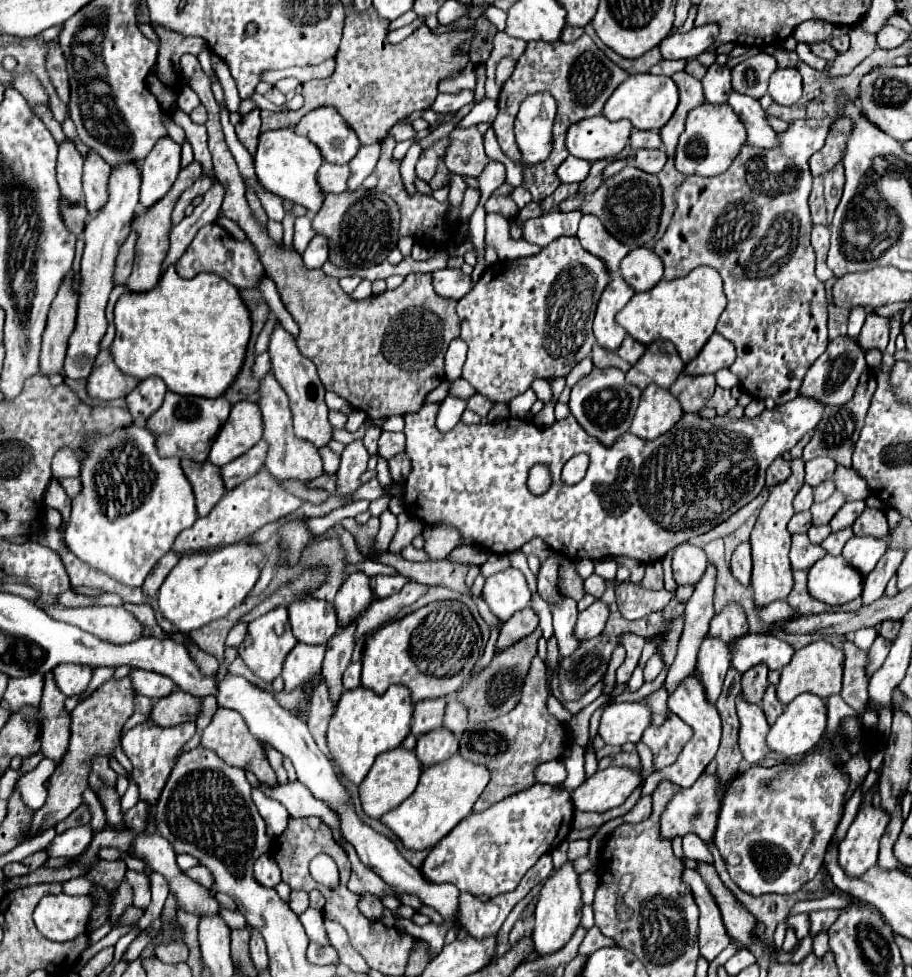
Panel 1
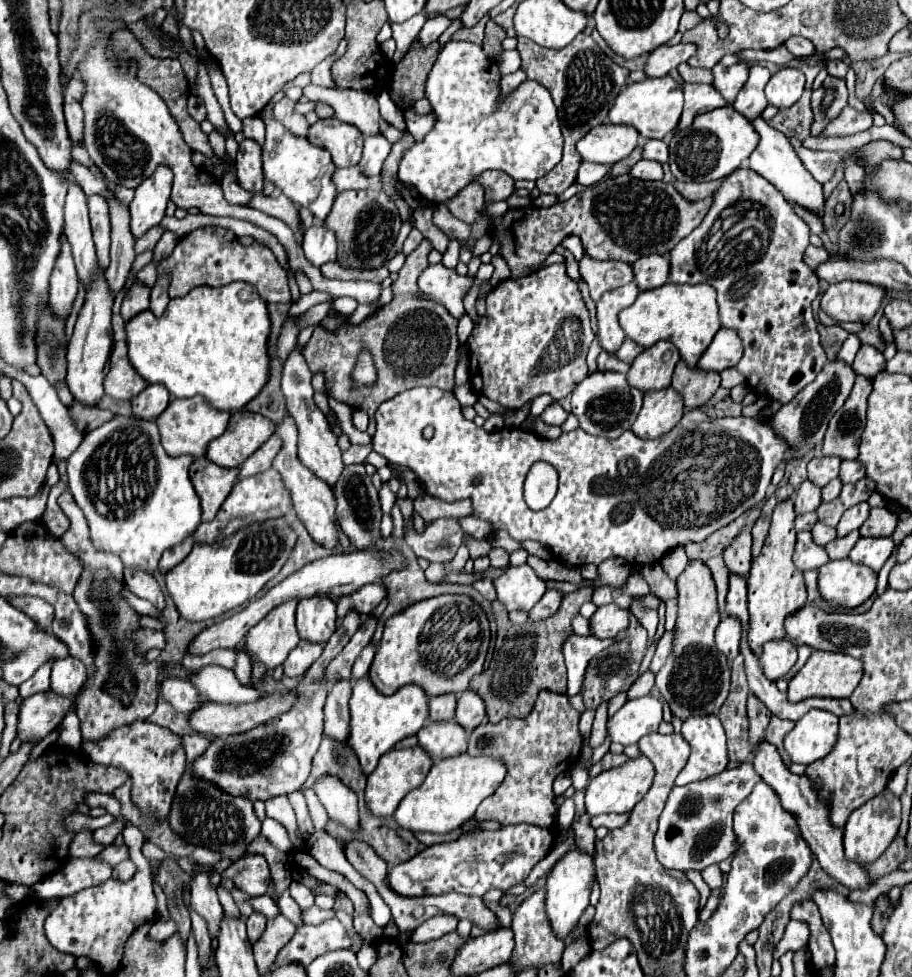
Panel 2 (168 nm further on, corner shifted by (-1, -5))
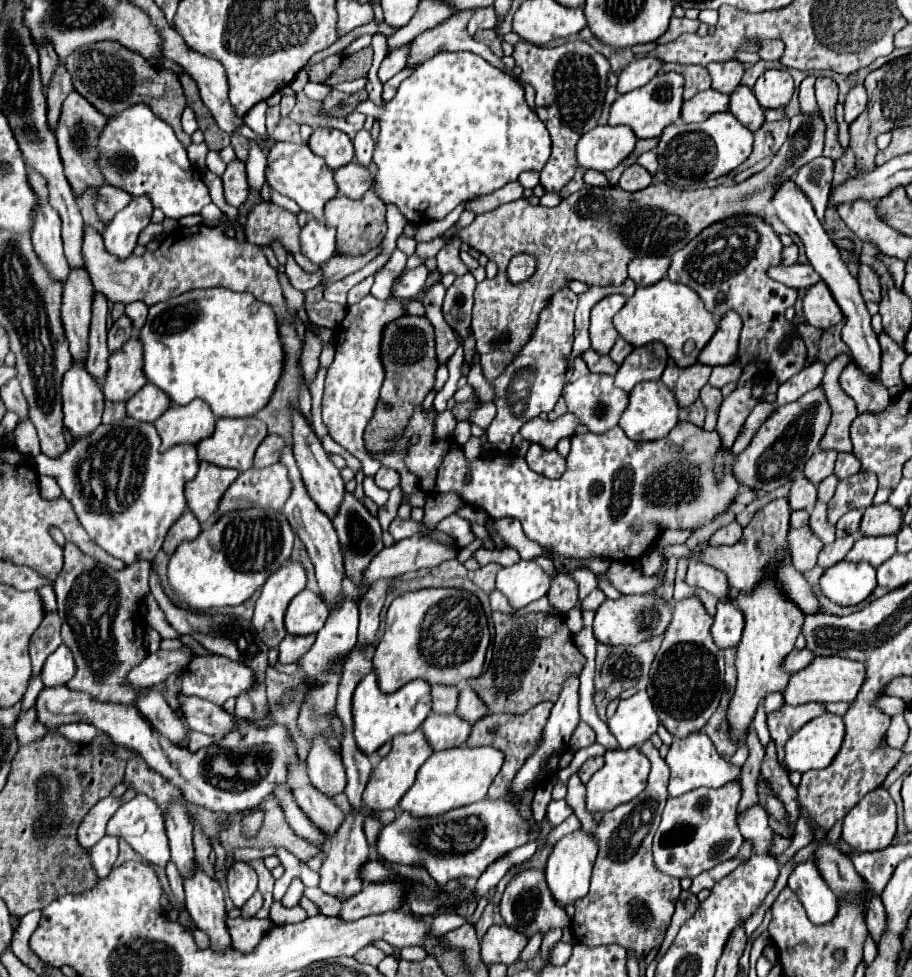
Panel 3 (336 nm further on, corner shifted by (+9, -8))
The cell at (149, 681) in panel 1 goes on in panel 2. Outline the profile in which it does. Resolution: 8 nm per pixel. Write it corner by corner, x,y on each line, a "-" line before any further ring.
166,678
160,682
160,696
172,704
178,712
192,712
202,704
202,696
196,692
196,688
180,678

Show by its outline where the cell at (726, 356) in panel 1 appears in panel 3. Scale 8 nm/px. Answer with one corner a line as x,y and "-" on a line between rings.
728,311
724,319
720,319
720,327
708,345
702,349
698,361
702,365
730,365
738,359
738,337
740,337
740,315
736,311

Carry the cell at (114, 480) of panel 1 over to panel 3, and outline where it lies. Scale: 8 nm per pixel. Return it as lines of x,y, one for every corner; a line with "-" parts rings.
126,417
120,423
100,425
90,437
70,445
70,449
58,459
44,459
44,455
40,453
34,463
40,475
56,477
62,495
72,503
74,513
88,535
112,557
122,559
126,565
130,565
140,559
152,561
160,551
168,529
186,509
184,485
190,477
196,477
200,459
196,455
196,447
190,443
176,445
160,453
160,435
154,425

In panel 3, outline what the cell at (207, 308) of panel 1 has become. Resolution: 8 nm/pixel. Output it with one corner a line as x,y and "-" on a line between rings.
224,287
188,291
188,293
178,295
178,301
166,301
166,303
152,305
150,307
150,325
144,325
140,329
140,341
144,343
144,375
146,375
146,379
150,383
156,383
156,387
160,387
162,391
166,391
176,405
188,405
192,399
204,399
216,417
252,417
258,411
262,411
270,403
272,393
276,391
276,385
278,385
282,369
284,369
284,349
282,349
282,343
278,337
278,319
276,319
274,309
270,305
258,301
250,293
236,293
236,291
230,291

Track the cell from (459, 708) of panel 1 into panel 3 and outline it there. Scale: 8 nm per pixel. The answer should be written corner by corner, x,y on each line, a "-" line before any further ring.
460,683
458,687
460,687
460,699
458,699
456,715
466,719
468,723
476,723
480,717
488,713
484,707
484,701
476,695
476,691
472,691
468,683

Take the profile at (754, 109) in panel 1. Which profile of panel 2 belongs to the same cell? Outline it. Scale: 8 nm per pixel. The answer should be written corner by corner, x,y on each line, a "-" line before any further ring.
762,116
760,118
754,118
752,120
752,126
754,130
758,132
760,136
760,142
756,146
756,150
752,152
752,156
748,158
748,164
754,172
758,172
760,176
764,176
766,180
770,180
784,196
786,200
794,202
794,204
802,204
804,208
816,212
816,214
822,214
822,208
824,208
824,194
822,194
822,184
816,182
812,178
812,174
804,168
804,164
800,162
798,154
794,152
792,144
788,142
786,136
782,136
782,132
774,130

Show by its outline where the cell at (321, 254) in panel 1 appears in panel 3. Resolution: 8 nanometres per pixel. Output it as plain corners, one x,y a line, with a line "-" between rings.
310,219
306,223
306,227
302,229
302,235
300,235
300,247
302,247
302,253
316,265
324,265
334,249
336,249
336,243
334,243
334,231
332,227
326,227
324,223
316,221
316,219

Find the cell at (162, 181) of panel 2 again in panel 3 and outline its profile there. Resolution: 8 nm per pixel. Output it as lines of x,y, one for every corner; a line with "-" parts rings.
134,197
128,207
118,211
112,223
106,225
102,239
106,251
118,259
128,259
136,247
140,231
150,223
152,203
146,197

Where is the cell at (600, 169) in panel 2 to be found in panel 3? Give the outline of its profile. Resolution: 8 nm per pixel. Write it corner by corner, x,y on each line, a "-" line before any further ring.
586,171
584,175
584,181
592,187
608,187
608,179
604,177
604,173
600,171

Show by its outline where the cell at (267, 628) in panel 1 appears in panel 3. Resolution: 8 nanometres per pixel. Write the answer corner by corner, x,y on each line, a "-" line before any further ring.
288,559
284,567
268,577
264,583
262,595
256,603
256,611
252,617
252,625
260,639
268,643
268,647
278,647
284,639
284,613
290,603
302,589
306,587
306,569
298,563

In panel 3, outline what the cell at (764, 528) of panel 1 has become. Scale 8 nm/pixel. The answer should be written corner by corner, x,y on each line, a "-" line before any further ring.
768,579
768,583
766,581
760,583
750,595
738,595
736,603
746,617
746,627
736,655
738,685
730,699
726,721
732,731
732,741
744,743
760,701
764,701
764,697
770,693
784,693
788,685
788,679
792,673
784,671
782,663
784,663
784,657
794,649
796,637
800,635
800,629
804,623
804,615
794,603
790,603
780,595
772,579

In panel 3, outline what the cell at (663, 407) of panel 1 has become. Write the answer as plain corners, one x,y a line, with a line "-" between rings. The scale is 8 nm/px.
642,381
638,383
630,393
630,403
626,411
620,417
620,427
630,439
636,441
652,441
662,439
672,431
672,427
678,423
678,403
672,391
662,381

